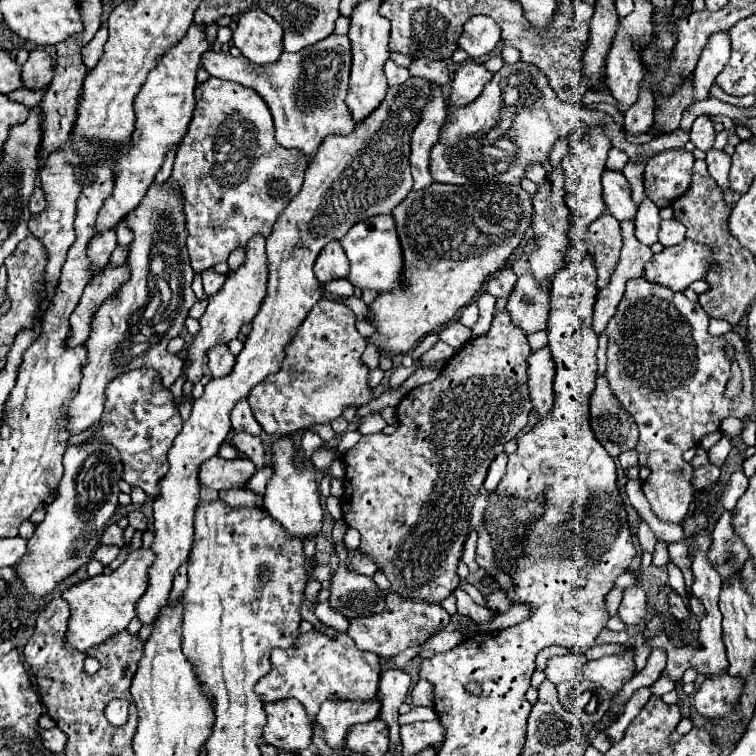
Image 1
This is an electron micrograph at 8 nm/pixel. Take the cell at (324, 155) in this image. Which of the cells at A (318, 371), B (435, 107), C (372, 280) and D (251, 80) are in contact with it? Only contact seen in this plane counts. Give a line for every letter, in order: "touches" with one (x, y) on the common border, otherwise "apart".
A: touches (284, 348)
B: touches (411, 137)
C: touches (363, 219)
D: touches (329, 134)

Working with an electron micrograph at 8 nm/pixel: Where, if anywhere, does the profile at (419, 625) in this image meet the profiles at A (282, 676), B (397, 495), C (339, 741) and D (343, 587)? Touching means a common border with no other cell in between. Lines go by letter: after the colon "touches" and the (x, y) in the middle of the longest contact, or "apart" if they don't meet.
A: touches (363, 650)
B: touches (413, 598)
C: apart
D: touches (373, 613)

